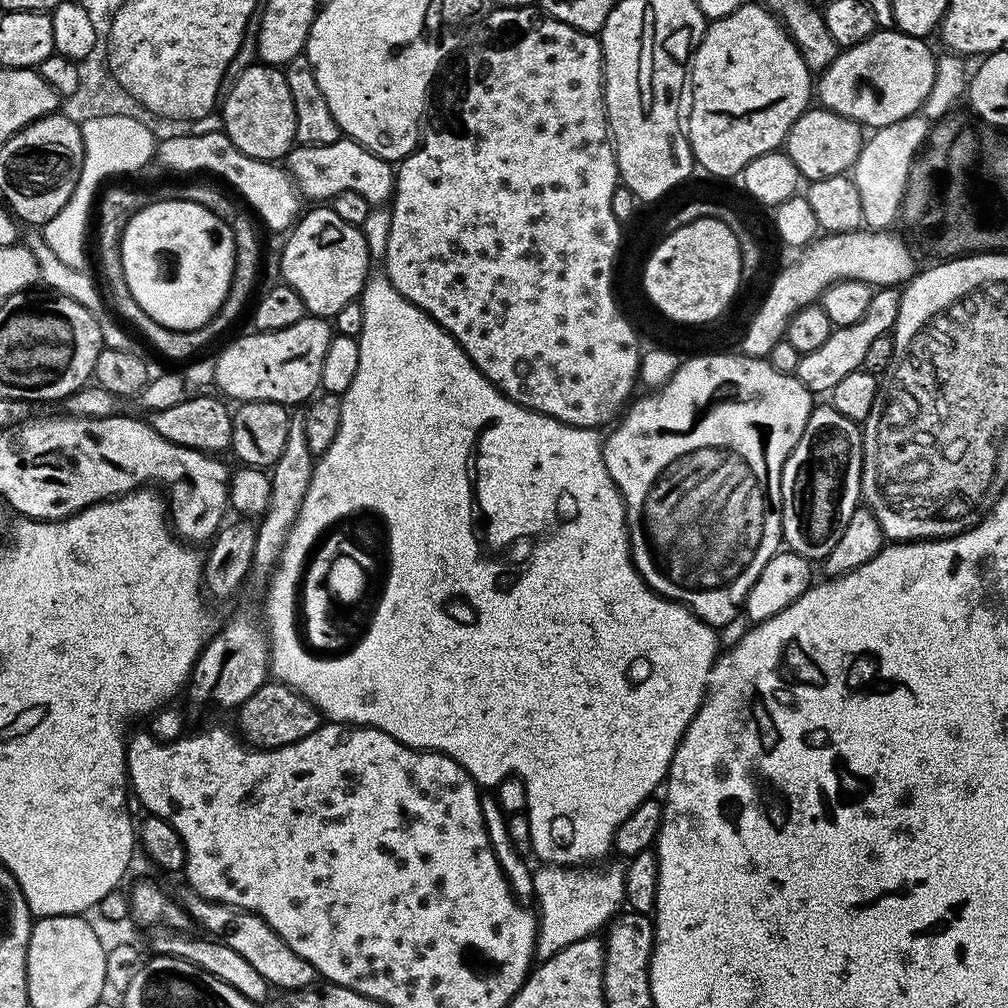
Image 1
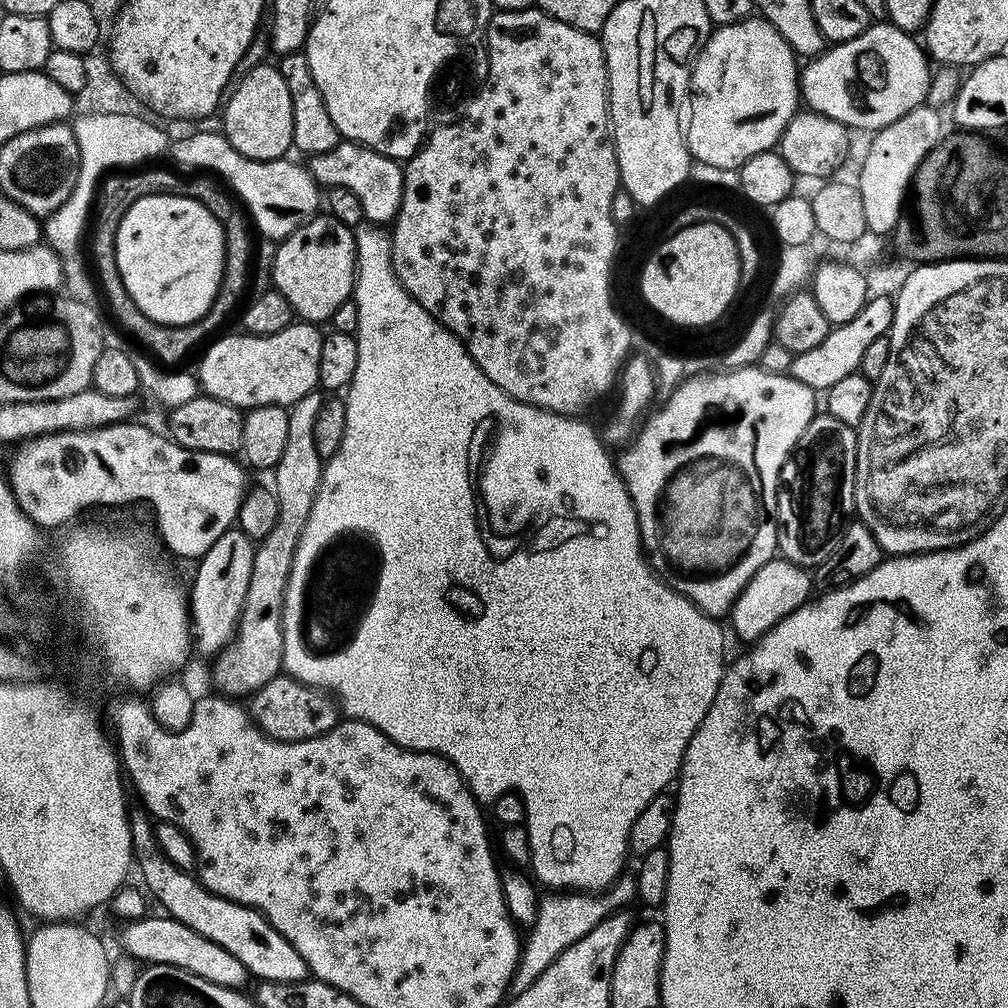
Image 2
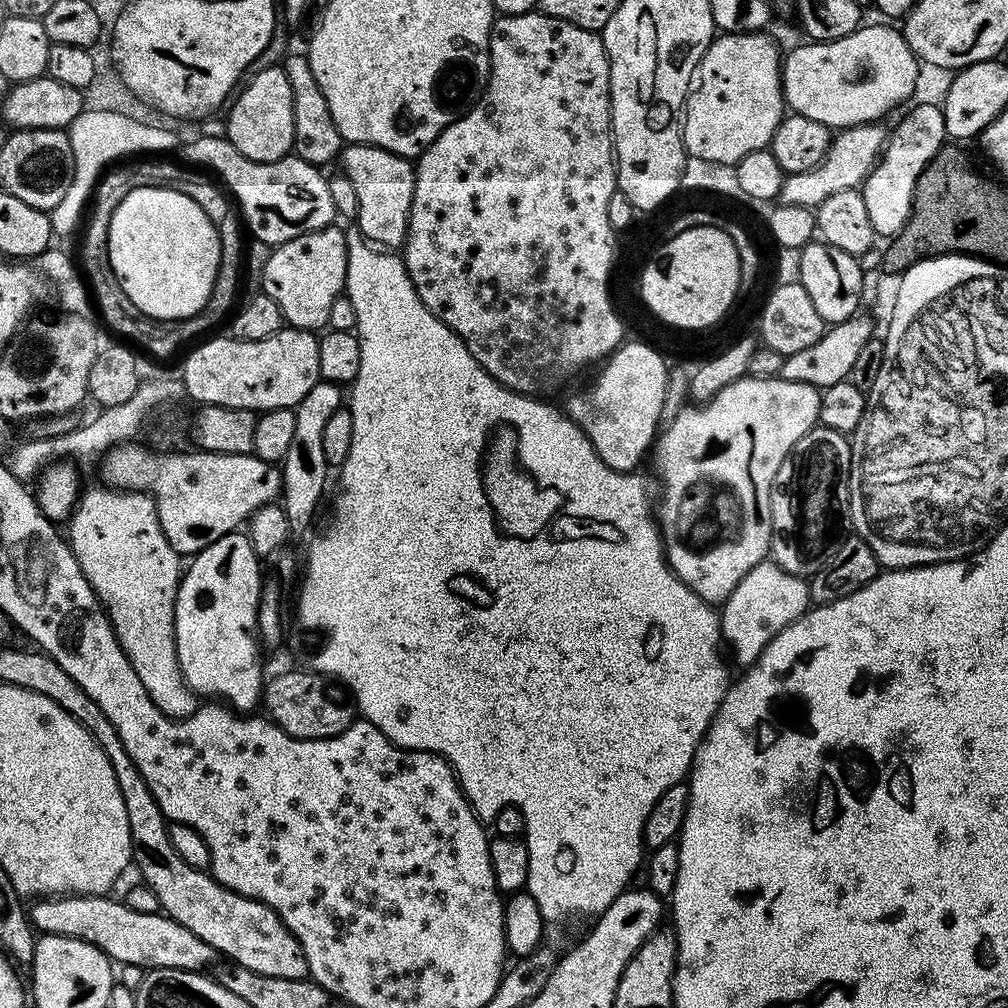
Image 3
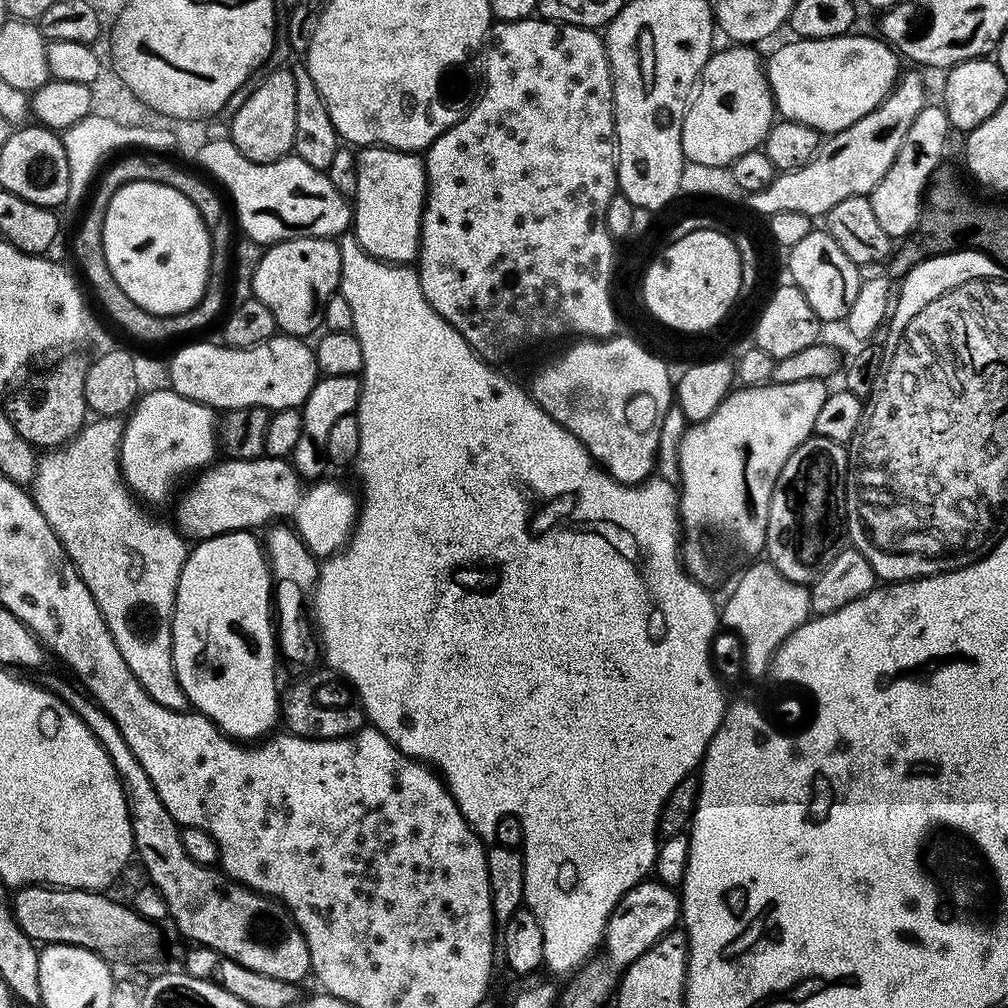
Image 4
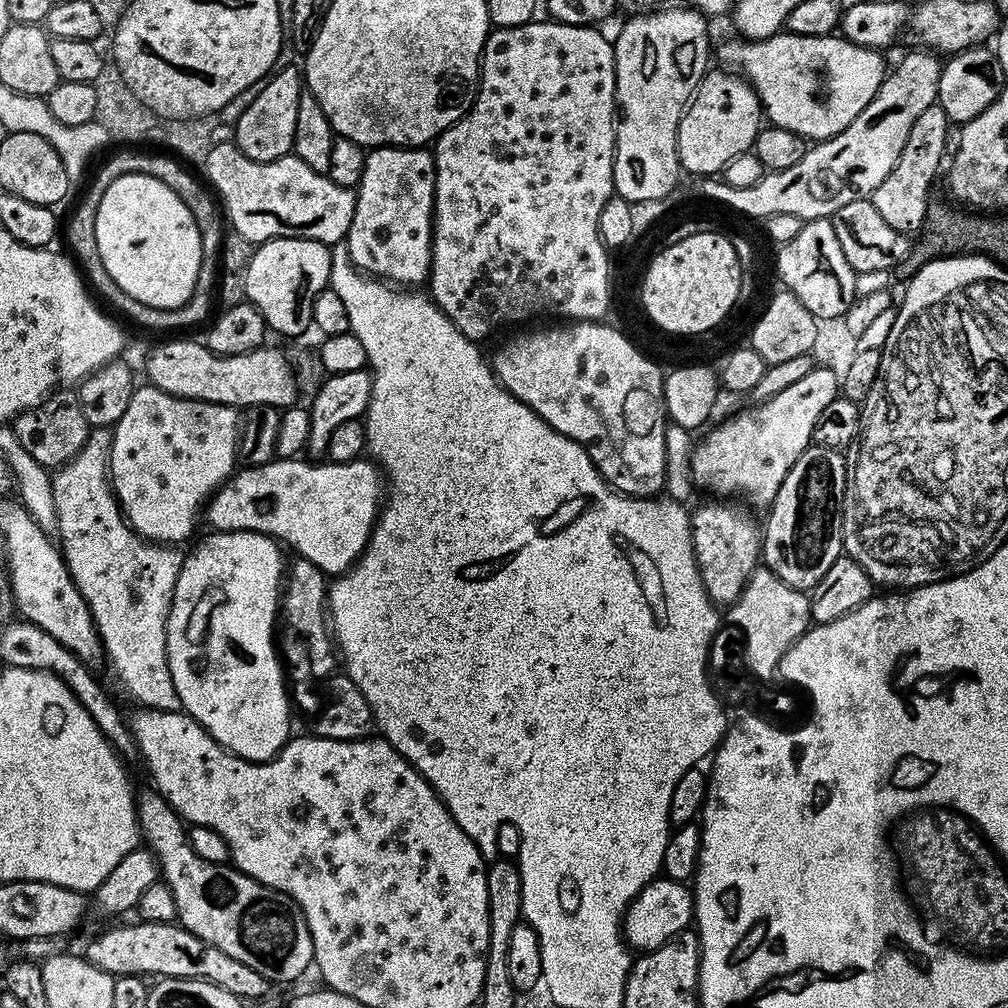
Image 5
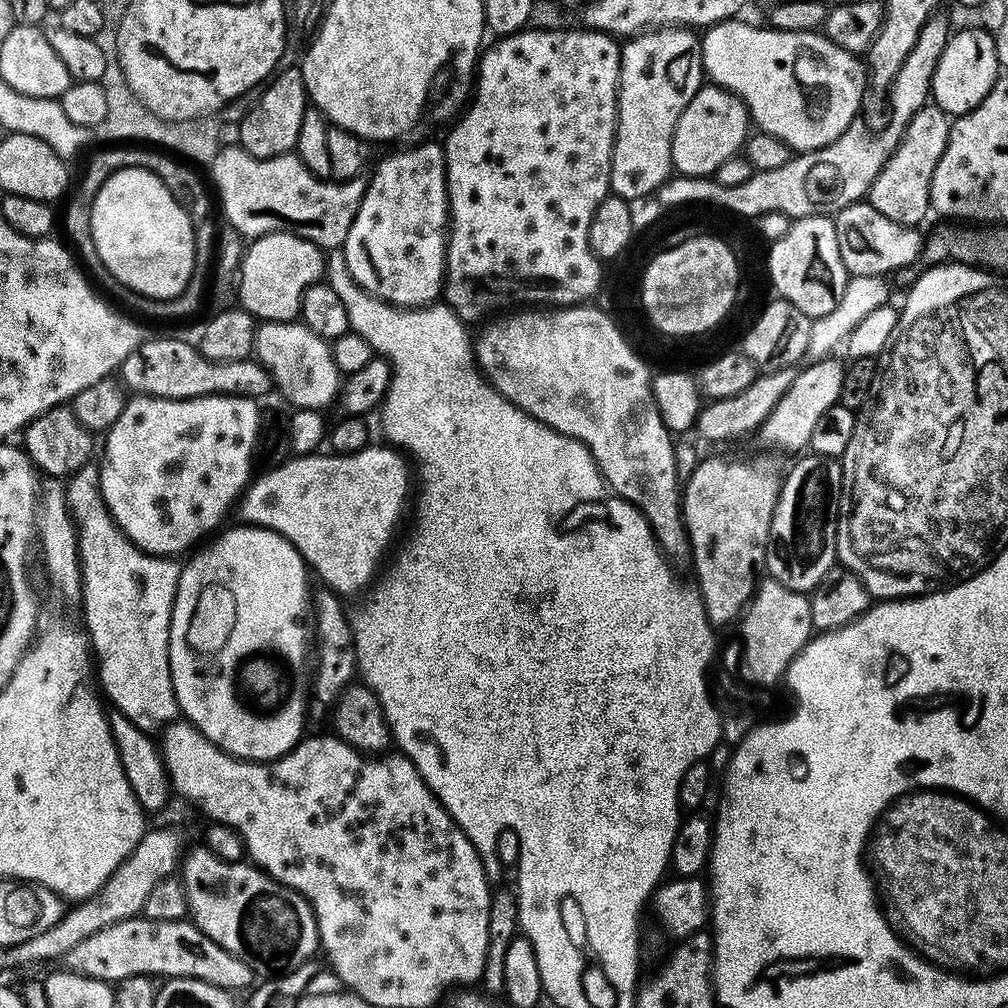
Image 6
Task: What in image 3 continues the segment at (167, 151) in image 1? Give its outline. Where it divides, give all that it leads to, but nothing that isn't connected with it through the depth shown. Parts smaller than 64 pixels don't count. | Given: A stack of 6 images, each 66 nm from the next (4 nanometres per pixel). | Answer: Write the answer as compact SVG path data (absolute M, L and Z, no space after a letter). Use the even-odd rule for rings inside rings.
M197 135L195 139L188 144L189 158L194 163L201 164L201 166L196 165L201 169L213 168L221 176L219 179L223 181L226 188L226 183L228 183L229 189L227 188L227 191L231 193L234 200L234 195L236 195L236 200L240 203L240 208L244 211L245 218L248 219L248 228L253 232L251 235L255 239L275 246L290 242L307 232L333 227L334 221L337 219L334 201L330 199L330 186L325 173L320 173L323 171L317 165L308 164L305 160L295 158L285 158L278 162L259 164L253 160L247 160L226 138Z

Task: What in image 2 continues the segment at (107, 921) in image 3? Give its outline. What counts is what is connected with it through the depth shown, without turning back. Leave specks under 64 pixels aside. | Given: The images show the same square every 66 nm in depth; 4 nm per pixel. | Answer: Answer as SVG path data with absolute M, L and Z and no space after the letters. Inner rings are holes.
M149 914L143 920L133 920L127 925L124 932L124 948L141 965L165 964L178 966L190 974L198 974L198 978L206 978L206 982L214 982L214 986L223 988L247 989L250 973L230 950L218 946L218 942L210 942L210 938L202 938L198 930L190 930L182 922L173 920L167 914Z

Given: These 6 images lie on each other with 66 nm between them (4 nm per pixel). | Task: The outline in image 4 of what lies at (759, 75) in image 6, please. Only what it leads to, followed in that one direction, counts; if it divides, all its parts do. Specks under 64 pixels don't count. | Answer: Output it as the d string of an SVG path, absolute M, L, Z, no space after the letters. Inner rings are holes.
M849 34L825 40L793 39L793 44L784 44L772 57L767 57L768 85L772 87L774 108L785 120L797 120L816 129L821 134L831 134L854 126L858 118L866 118L884 101L901 75L901 57L891 44L882 38Z

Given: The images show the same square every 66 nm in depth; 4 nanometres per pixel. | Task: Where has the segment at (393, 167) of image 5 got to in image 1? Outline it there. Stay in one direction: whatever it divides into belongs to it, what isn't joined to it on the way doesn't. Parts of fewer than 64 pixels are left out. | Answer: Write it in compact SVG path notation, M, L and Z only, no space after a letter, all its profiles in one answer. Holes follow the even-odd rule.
M341 138L338 142L330 142L330 146L303 146L293 147L286 157L286 171L292 177L292 183L296 185L301 197L308 196L312 202L328 202L332 197L342 194L342 190L354 190L354 194L362 194L366 202L374 206L384 206L391 201L396 186L394 168L387 160L375 156L370 149L362 147L357 140Z

